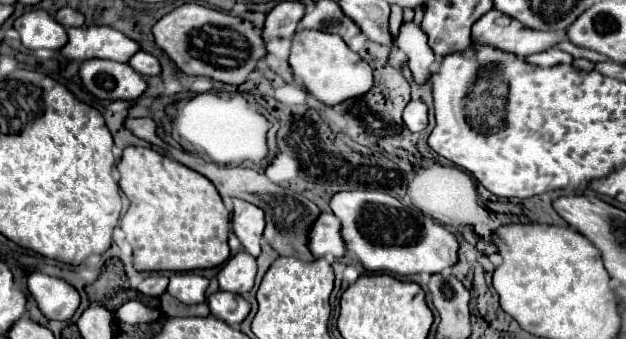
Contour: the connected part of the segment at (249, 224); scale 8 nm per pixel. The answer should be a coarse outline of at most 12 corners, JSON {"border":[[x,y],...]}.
{"border":[[234,199],[232,231],[260,255],[264,211]]}

